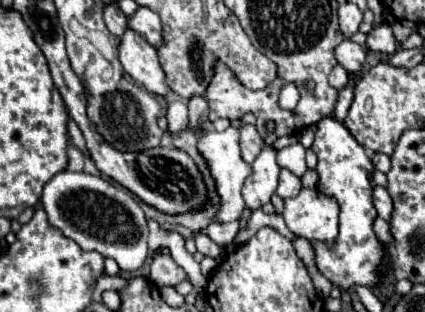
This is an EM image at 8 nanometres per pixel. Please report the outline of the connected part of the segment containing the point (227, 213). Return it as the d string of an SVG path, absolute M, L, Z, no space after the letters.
M227 127L225 131L205 131L201 135L201 139L197 141L197 149L201 153L201 157L205 159L211 177L215 181L215 189L219 195L219 207L215 213L215 221L217 223L229 223L229 221L237 221L245 201L243 201L243 183L251 173L251 165L247 165L241 159L241 151L239 151L239 129L235 127Z

